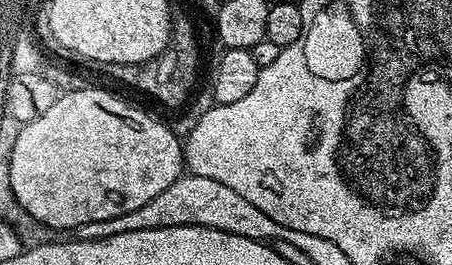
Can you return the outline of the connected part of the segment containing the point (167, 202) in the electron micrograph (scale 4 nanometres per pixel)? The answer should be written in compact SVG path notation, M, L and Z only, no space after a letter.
M184 173L173 182L172 186L157 194L152 201L140 209L131 210L115 218L101 219L99 222L83 223L79 227L64 229L59 233L59 241L97 241L116 234L125 234L132 230L163 229L165 226L209 226L210 229L225 230L226 233L238 234L243 238L253 238L261 242L289 242L288 227L274 222L267 214L246 201L237 191L223 182L205 178L204 175Z

